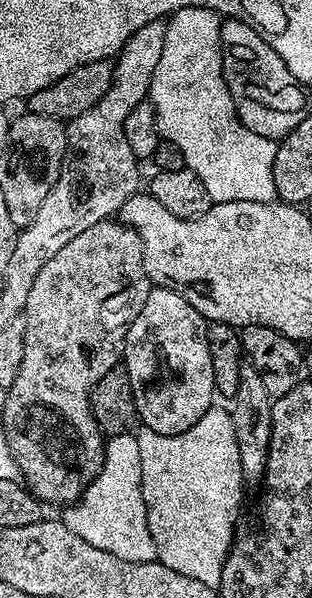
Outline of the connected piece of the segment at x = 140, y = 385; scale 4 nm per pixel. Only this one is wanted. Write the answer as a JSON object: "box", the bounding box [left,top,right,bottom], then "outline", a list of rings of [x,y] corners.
{"box":[123,286,215,434],"outline":[[[154,286],[139,309],[139,317],[131,321],[125,338],[123,366],[131,377],[131,385],[137,390],[137,414],[140,422],[161,434],[181,434],[193,425],[215,403],[215,373],[211,365],[209,348],[209,323],[204,315],[192,307],[177,291]]]}

